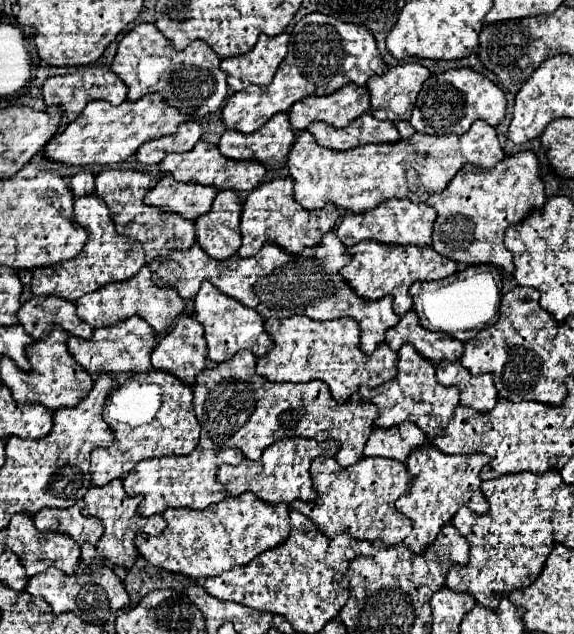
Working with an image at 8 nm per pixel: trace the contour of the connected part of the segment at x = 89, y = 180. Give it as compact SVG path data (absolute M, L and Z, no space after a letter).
M81 171L81 173L77 173L77 175L71 179L69 189L71 189L73 197L91 195L91 193L95 191L95 177L93 177L89 171Z

